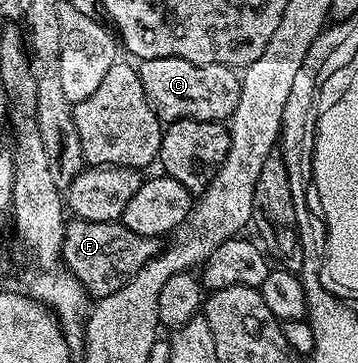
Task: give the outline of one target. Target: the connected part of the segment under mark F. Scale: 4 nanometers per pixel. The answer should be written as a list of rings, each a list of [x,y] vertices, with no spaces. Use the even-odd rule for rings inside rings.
[[[71,219],[66,226],[61,261],[66,271],[86,288],[91,297],[101,298],[120,290],[160,251],[156,236],[141,236],[128,230],[121,222],[88,222]]]

